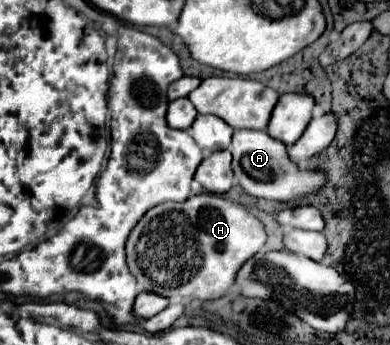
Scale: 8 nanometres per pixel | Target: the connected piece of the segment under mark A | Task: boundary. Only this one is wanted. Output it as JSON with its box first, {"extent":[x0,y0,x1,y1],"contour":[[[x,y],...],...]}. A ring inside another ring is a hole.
{"extent":[232,129,328,201],"contour":[[[238,129],[232,135],[232,171],[238,179],[238,185],[252,197],[270,199],[270,201],[296,201],[306,199],[310,195],[320,193],[326,183],[328,175],[322,169],[300,169],[286,153],[286,145],[282,141],[272,139],[266,131],[254,129]]]}

